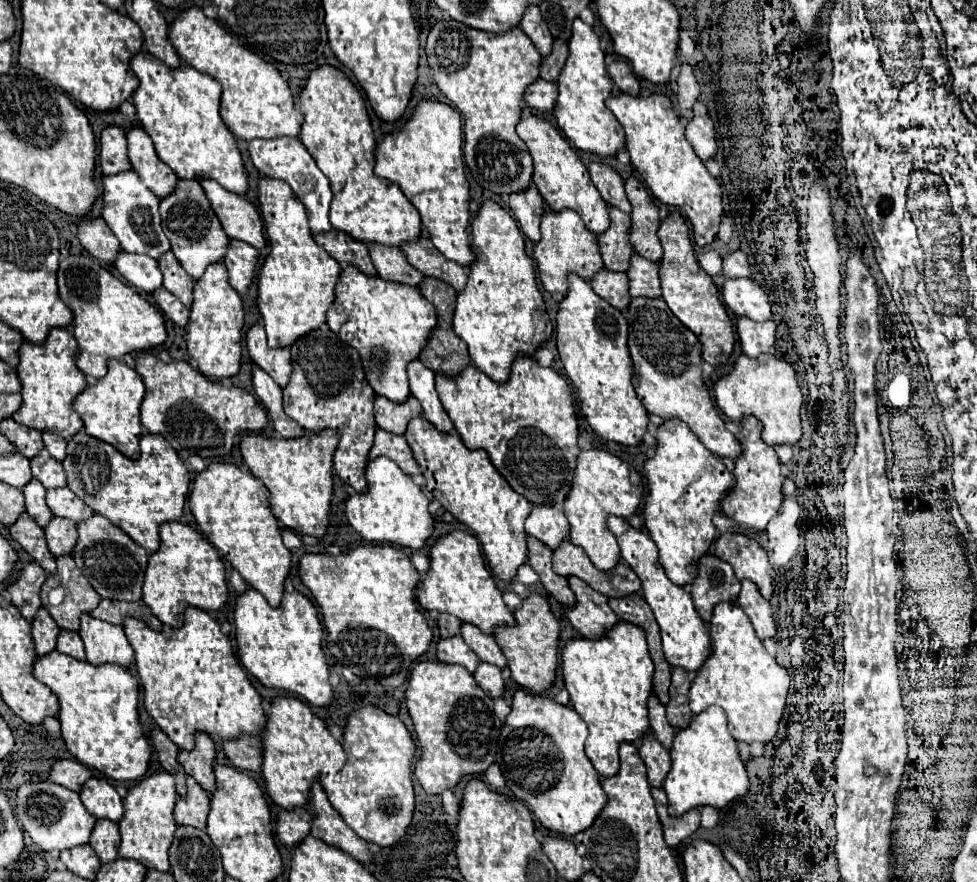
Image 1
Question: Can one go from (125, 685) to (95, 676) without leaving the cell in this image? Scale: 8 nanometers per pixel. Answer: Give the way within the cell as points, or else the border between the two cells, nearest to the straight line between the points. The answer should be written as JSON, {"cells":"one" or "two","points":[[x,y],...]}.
{"cells":"one","points":[[110,676]]}

